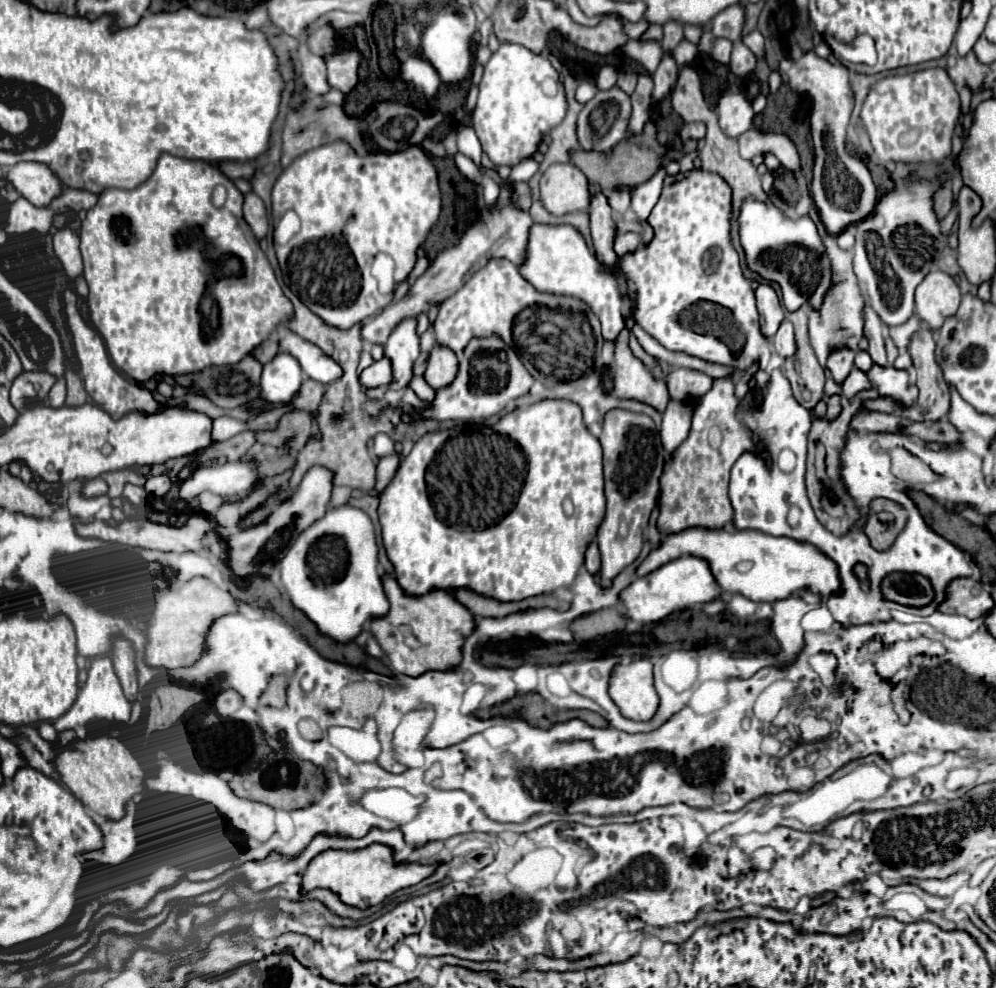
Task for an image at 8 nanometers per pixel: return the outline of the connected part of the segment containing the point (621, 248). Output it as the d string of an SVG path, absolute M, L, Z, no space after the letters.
M620 233L616 237L616 243L614 243L614 249L618 255L626 253L626 251L634 251L636 247L640 245L640 237L636 233Z

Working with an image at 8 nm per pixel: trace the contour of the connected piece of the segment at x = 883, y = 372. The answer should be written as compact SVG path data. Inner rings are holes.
M872 365L868 371L868 379L874 383L880 395L884 397L898 397L906 391L908 385L908 371L894 369L892 365Z

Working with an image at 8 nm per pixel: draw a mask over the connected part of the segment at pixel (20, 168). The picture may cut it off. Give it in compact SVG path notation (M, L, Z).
M22 161L10 167L6 171L6 181L36 207L46 207L62 191L58 177L42 163Z

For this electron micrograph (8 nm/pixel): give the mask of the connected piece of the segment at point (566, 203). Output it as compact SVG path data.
M554 163L540 179L540 201L552 215L584 211L590 203L588 179L572 163Z

